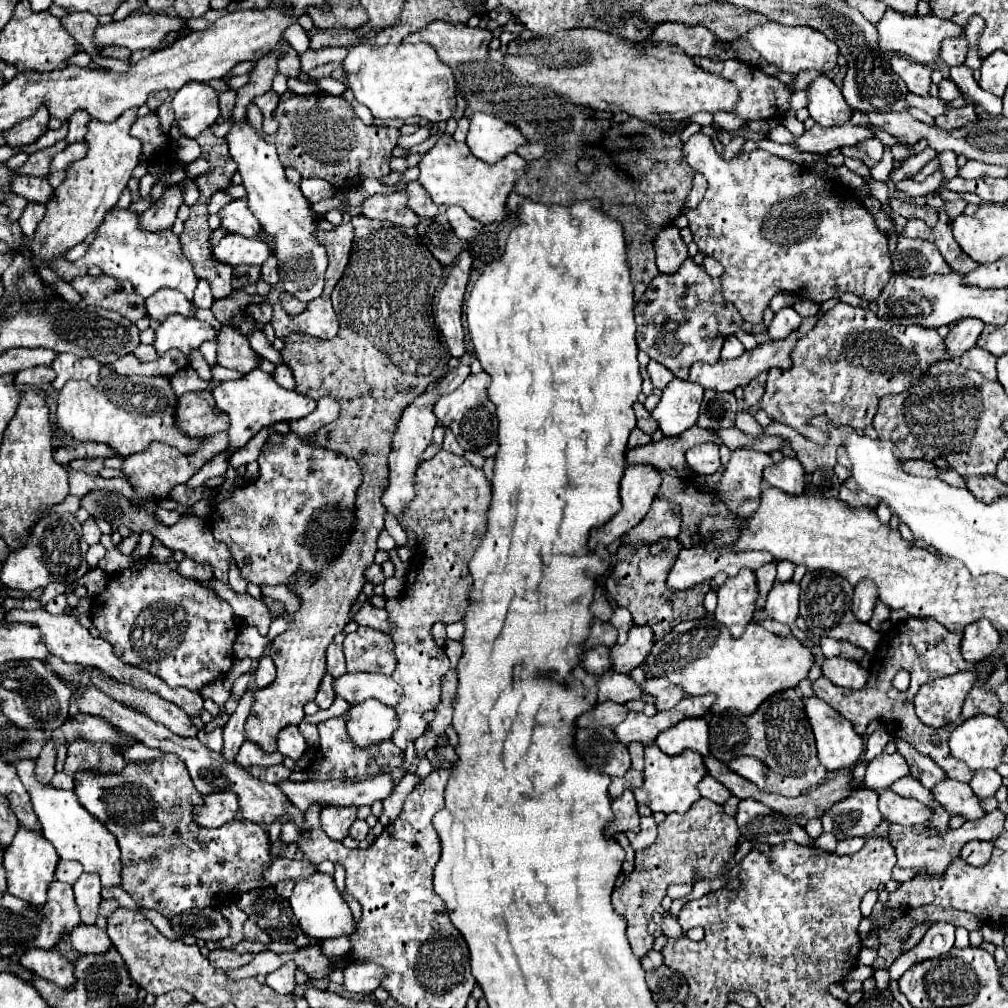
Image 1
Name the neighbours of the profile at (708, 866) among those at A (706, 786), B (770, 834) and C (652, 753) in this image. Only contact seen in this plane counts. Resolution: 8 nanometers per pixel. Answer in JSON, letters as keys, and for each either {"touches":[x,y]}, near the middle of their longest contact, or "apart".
{"A":{"touches":[711,800]},"B":{"touches":[738,828]},"C":{"touches":[686,811]}}

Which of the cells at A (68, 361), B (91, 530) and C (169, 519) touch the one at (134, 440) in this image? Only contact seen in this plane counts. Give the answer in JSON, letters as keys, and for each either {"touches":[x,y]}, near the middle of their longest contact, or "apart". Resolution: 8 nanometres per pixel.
{"A":{"touches":[77,380]},"B":"apart","C":"apart"}

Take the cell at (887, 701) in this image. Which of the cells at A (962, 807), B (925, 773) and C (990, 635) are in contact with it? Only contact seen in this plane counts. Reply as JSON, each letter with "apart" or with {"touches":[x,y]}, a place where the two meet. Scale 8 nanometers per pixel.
{"A":{"touches":[957,779]},"B":{"touches":[921,753]},"C":{"touches":[961,651]}}

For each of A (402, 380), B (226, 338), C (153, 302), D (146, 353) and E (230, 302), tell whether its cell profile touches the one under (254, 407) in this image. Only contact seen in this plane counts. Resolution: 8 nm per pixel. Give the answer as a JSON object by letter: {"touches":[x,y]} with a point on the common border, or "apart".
{"A":{"touches":[304,395]},"B":{"touches":[250,370]},"C":"apart","D":"apart","E":"apart"}

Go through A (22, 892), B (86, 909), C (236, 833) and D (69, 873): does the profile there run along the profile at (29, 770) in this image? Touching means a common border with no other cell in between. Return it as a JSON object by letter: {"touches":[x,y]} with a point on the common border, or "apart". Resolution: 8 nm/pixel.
{"A":{"touches":[50,843]},"B":{"touches":[96,874]},"C":{"touches":[106,828]},"D":{"touches":[75,861]}}

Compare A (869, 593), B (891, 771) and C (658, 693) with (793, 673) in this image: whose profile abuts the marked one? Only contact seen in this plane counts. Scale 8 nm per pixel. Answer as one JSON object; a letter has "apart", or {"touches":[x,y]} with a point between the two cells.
{"A":"apart","B":"apart","C":{"touches":[669,682]}}

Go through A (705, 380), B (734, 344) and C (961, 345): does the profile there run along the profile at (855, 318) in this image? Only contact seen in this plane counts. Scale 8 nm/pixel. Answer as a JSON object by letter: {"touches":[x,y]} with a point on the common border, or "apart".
{"A":{"touches":[790,360]},"B":"apart","C":{"touches":[947,350]}}

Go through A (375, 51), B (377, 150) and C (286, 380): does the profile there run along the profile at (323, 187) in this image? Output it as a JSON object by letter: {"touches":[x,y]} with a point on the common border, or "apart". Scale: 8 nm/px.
{"A":"apart","B":{"touches":[321,179]},"C":"apart"}

